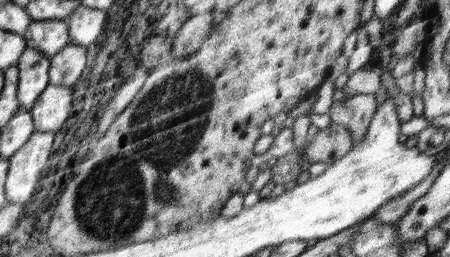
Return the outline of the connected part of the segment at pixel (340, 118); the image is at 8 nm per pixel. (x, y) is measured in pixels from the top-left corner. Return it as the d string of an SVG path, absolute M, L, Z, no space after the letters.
M359 94L333 102L328 114L332 121L351 132L356 146L364 138L377 106L375 94Z

